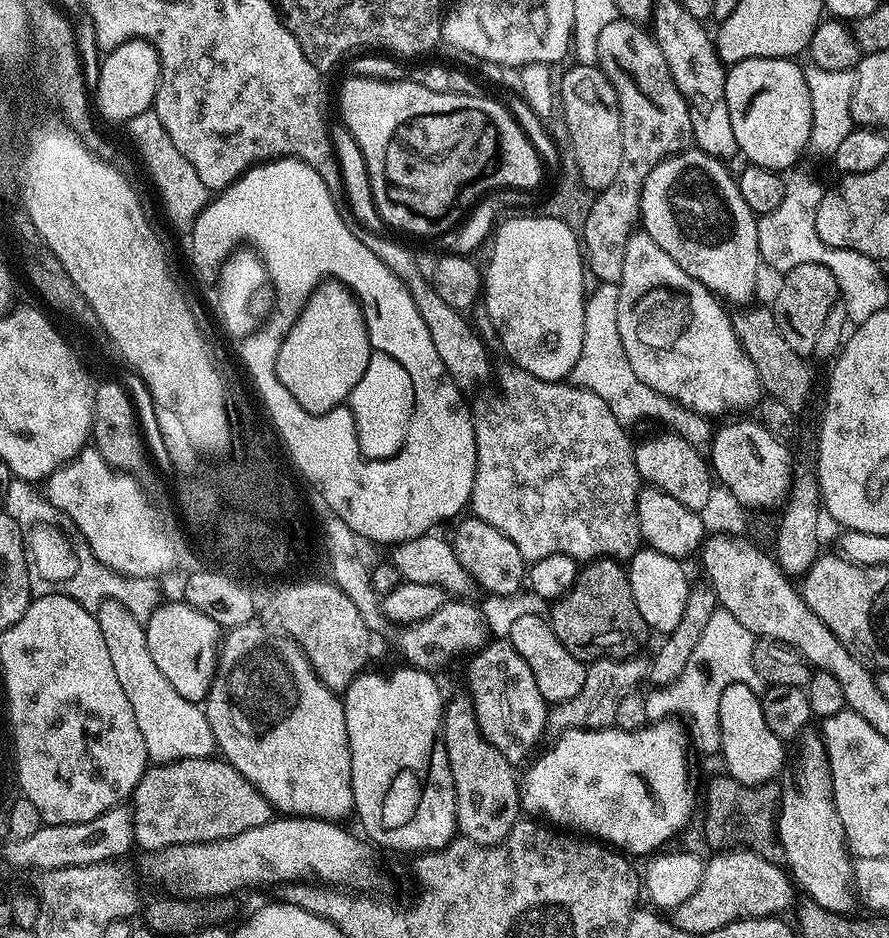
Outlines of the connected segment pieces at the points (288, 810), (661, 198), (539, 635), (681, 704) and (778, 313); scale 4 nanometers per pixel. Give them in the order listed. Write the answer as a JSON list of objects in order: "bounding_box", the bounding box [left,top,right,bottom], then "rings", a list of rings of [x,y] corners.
[{"bounding_box":[202,622,356,822],"rings":[[[259,622],[243,624],[231,629],[223,637],[220,645],[220,659],[216,662],[216,677],[212,688],[208,692],[208,699],[203,701],[202,707],[206,718],[212,727],[212,733],[216,739],[216,747],[219,755],[233,764],[243,776],[266,798],[266,802],[272,805],[277,813],[284,816],[308,816],[311,820],[330,820],[344,822],[347,816],[353,815],[356,803],[354,802],[354,790],[352,789],[352,767],[350,766],[350,742],[346,734],[346,714],[344,713],[343,699],[326,687],[318,678],[318,674],[310,666],[310,662],[304,656],[304,652],[283,634],[271,636]]]},{"bounding_box":[640,146,762,306],"rings":[[[695,146],[674,156],[667,156],[662,162],[658,162],[658,166],[654,166],[654,170],[650,170],[646,178],[640,195],[640,219],[642,231],[654,238],[654,242],[658,242],[658,246],[662,246],[662,250],[666,250],[666,254],[670,254],[670,258],[674,258],[674,262],[678,262],[678,266],[682,266],[682,270],[690,274],[690,278],[702,282],[702,286],[706,286],[729,305],[748,306],[753,303],[756,275],[762,269],[756,229],[758,217],[750,210],[750,206],[746,206],[736,185],[736,176],[728,173],[728,167],[725,161],[718,160]]]},{"bounding_box":[506,612,588,705],"rings":[[[524,612],[521,616],[514,617],[506,632],[506,638],[512,643],[514,650],[518,650],[522,658],[526,658],[526,666],[534,670],[538,694],[542,694],[542,698],[548,701],[549,705],[566,702],[574,698],[578,690],[582,690],[588,673],[585,661],[574,658],[574,654],[570,654],[570,650],[566,650],[562,642],[558,642],[558,634],[554,634],[551,623],[545,617],[543,620],[536,612]]]},{"bounding_box":[644,607,761,757],"rings":[[[717,607],[680,676],[671,683],[653,687],[653,692],[646,696],[644,705],[646,706],[648,720],[659,722],[665,718],[673,717],[676,714],[674,712],[682,712],[692,719],[692,732],[690,728],[691,747],[695,751],[697,748],[698,751],[715,757],[722,746],[722,726],[718,722],[718,702],[722,702],[722,690],[726,690],[726,686],[731,684],[745,684],[755,689],[761,687],[760,675],[758,670],[754,670],[754,662],[752,661],[752,647],[756,645],[756,641],[757,637],[753,636],[750,630],[746,630],[746,626],[742,626],[742,622],[738,622],[738,618],[734,618],[734,614],[730,614],[722,607]]]},{"bounding_box":[770,264,840,358],"rings":[[[803,264],[794,266],[783,273],[780,289],[776,292],[776,301],[770,304],[774,318],[778,322],[778,330],[782,330],[782,338],[800,356],[808,358],[813,355],[815,342],[821,327],[825,324],[826,314],[836,304],[840,287],[830,274],[830,270],[821,264]]]}]

